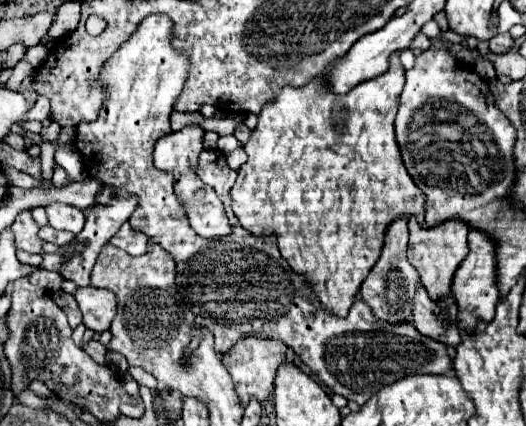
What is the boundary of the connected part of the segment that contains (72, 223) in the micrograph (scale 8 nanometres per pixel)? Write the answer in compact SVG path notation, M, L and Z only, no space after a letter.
M51 203L45 207L49 225L55 229L67 229L71 233L79 233L85 223L85 215L77 207L67 207L63 203Z

